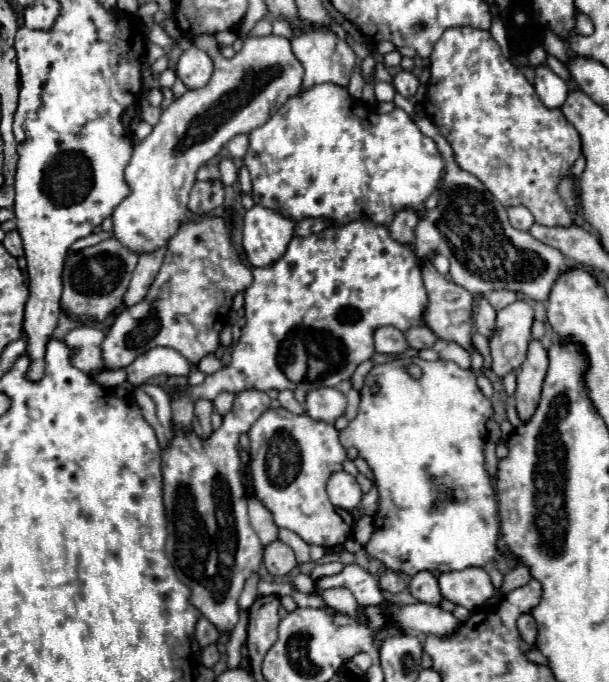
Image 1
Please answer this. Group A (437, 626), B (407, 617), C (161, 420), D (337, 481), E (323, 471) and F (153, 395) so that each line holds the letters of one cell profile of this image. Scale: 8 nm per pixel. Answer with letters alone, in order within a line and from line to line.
A B
C F
D
E

